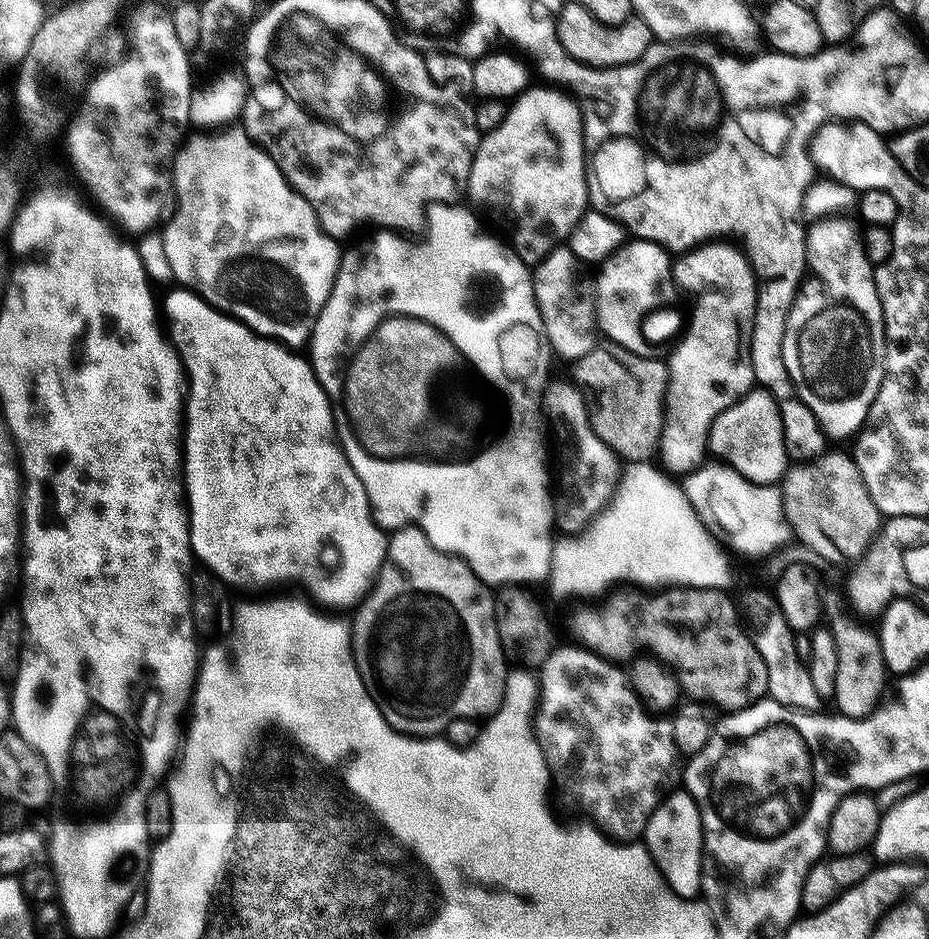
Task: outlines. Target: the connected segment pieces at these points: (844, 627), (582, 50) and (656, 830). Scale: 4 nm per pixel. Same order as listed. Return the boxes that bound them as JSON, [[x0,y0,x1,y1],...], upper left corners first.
[[830,612,890,720],[556,2,654,68],[642,790,704,900]]

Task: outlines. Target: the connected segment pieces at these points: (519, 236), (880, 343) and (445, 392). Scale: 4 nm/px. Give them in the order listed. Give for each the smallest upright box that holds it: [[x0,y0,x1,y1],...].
[[466,86,589,266],[782,218,884,440],[342,316,480,460]]

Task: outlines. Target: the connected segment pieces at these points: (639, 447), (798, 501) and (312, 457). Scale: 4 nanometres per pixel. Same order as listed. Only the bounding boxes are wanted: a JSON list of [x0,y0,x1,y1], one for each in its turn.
[[570,342,668,462],[779,450,882,564],[162,286,388,609]]

